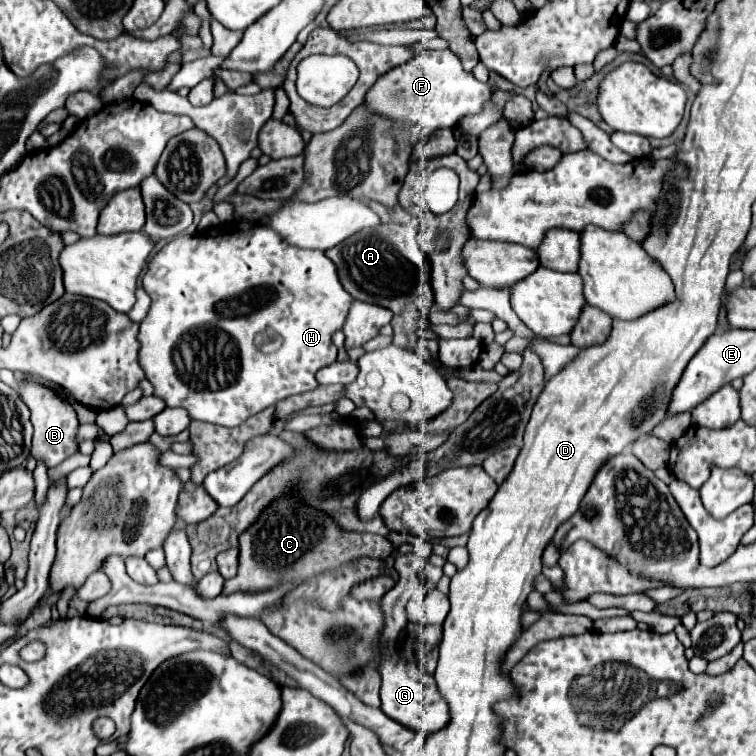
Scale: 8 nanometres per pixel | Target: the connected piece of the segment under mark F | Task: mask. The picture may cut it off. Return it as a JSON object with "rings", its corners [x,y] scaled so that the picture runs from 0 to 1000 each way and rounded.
{"rings":[[[561,66],[542,82],[524,87],[500,103],[500,108],[481,127],[479,140],[492,151],[537,161],[537,169],[526,172],[526,183],[550,193],[574,172],[595,169],[595,164],[603,164],[611,153],[635,148],[638,138],[651,124],[653,114],[638,111],[624,98],[616,98],[608,79],[595,66]]]}

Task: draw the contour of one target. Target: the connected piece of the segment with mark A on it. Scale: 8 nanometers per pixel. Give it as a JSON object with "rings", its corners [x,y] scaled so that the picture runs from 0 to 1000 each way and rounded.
{"rings":[[[503,296],[492,304],[476,304],[476,310],[466,310],[466,315],[450,320],[450,325],[442,325],[439,331],[431,331],[431,339],[442,347],[455,384],[463,386],[468,397],[497,402],[497,405],[519,410],[521,421],[519,421],[516,429],[521,434],[524,458],[550,463],[556,426],[561,426],[561,415],[569,410],[569,405],[574,399],[574,392],[571,392],[571,378],[569,378],[569,360],[563,354],[556,354],[553,349],[548,349],[534,333],[534,302],[521,299],[521,296],[513,296],[513,299]]]}

